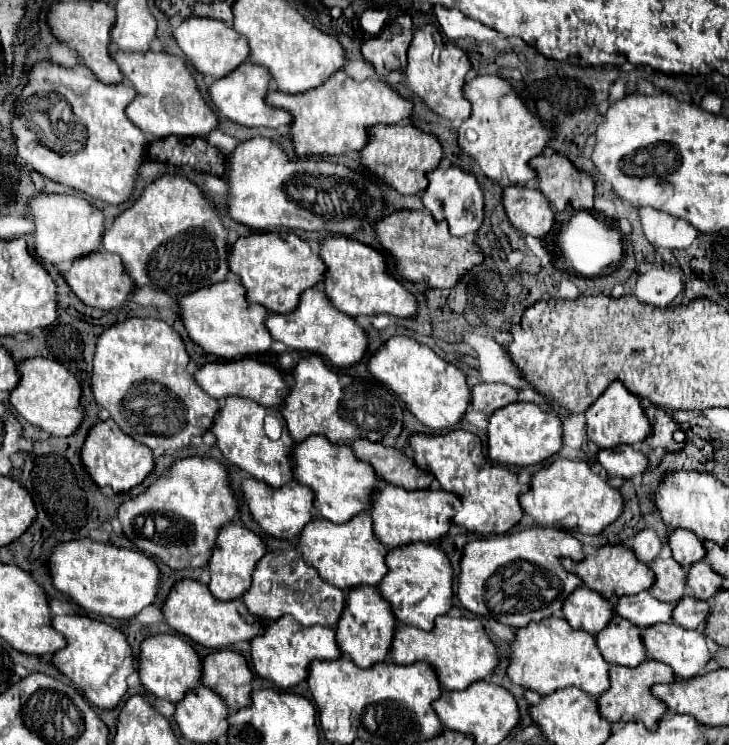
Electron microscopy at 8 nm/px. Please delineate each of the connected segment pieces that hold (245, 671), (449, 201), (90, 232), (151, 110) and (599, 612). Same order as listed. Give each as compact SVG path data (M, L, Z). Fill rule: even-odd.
M215 651L201 659L201 683L215 689L229 711L237 711L251 703L251 679L253 673L245 657L235 651Z
M451 165L445 171L441 169L429 171L427 181L429 185L421 193L421 203L433 215L433 219L435 221L447 219L449 233L455 237L465 237L469 233L475 233L483 223L483 193L477 185L477 179L469 171Z
M37 193L27 201L27 213L35 223L35 255L49 263L71 263L73 259L101 249L103 213L79 195Z
M111 49L111 55L117 61L123 73L123 79L129 81L137 91L133 103L127 105L125 115L143 133L155 139L161 139L167 135L205 137L211 129L217 127L217 113L201 97L195 85L195 79L189 75L185 61L181 57L169 55L169 53L155 53L155 51L123 53L115 49ZM163 99L167 99L167 105L163 105Z
M577 587L563 603L563 617L573 629L585 629L591 635L597 635L611 619L613 603L593 593L587 587Z

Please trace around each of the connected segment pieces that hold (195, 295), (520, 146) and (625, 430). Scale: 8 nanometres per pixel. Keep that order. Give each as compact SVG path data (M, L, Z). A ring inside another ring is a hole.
M235 275L229 279L201 287L185 297L177 297L177 315L195 345L205 353L221 359L241 359L251 353L263 353L271 347L271 335L265 327L267 311L245 299L245 289Z
M479 75L467 81L463 85L463 95L471 103L471 117L459 127L457 141L461 151L473 157L481 171L493 181L503 179L503 173L515 185L525 185L533 179L535 173L529 167L529 159L545 149L551 137L549 127L533 117L509 83L497 75Z
M613 381L605 389L605 393L585 411L585 419L587 419L587 437L599 449L641 443L651 433L651 425L649 425L649 419L645 417L641 401L635 395L631 395L621 381Z

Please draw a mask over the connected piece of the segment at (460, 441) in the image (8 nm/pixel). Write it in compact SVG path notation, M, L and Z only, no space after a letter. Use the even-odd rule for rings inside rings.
M455 429L443 435L427 435L427 433L413 433L409 437L409 447L413 451L413 463L435 475L443 491L455 493L459 503L453 507L453 523L467 529L469 533L481 535L501 535L509 531L519 519L523 511L519 507L519 493L527 491L527 485L521 485L517 473L487 461L483 455L483 445L477 435Z

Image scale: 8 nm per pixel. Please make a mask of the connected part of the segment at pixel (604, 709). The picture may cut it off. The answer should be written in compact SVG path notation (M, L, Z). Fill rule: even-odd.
M647 659L643 661L641 665L637 667L621 667L621 665L613 665L609 669L609 681L611 681L611 687L601 693L597 697L597 707L599 707L599 713L601 717L605 717L607 721L611 723L627 723L627 721L643 721L643 725L649 729L655 729L657 727L657 721L663 717L665 713L665 705L661 701L657 701L653 695L651 695L651 687L655 683L671 683L675 677L673 677L673 671L669 669L669 665L661 665L653 659Z

